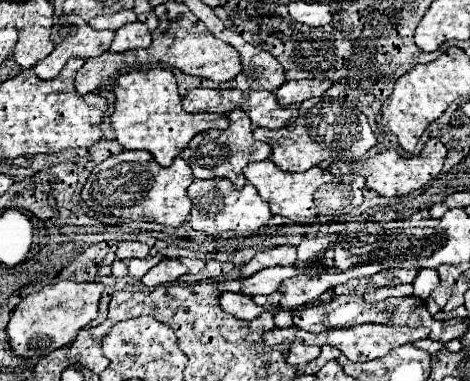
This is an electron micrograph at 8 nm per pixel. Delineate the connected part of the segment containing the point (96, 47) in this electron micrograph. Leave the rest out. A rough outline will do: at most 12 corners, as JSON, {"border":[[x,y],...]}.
{"border":[[61,16],[51,28],[55,50],[35,66],[57,78],[73,56],[109,50],[113,30],[93,30],[81,16]]}

